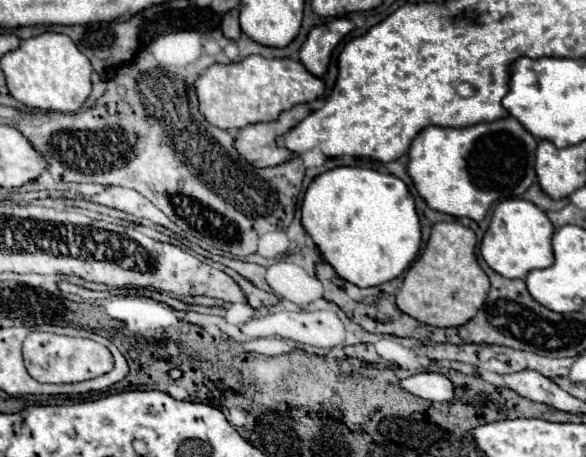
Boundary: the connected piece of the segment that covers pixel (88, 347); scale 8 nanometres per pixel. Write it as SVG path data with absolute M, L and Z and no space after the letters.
M29 333L23 343L23 359L29 375L39 383L77 383L105 375L113 367L113 357L101 343L91 339L65 337L55 333Z

